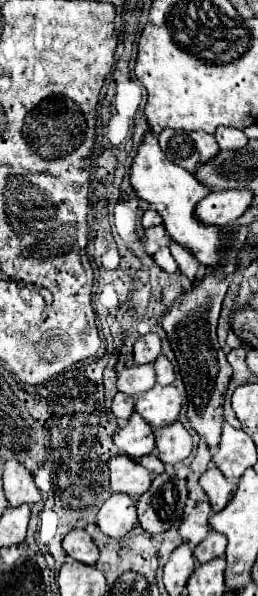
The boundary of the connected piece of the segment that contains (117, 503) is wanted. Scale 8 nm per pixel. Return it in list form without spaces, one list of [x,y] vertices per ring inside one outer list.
[[[112,494],[98,512],[98,528],[110,538],[124,538],[136,526],[136,506],[126,494]]]

